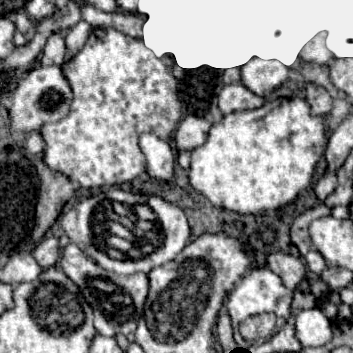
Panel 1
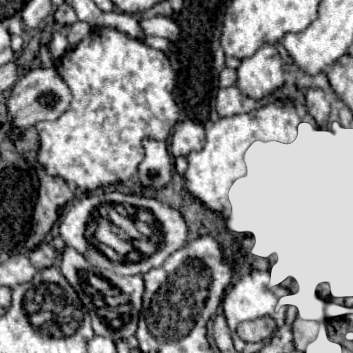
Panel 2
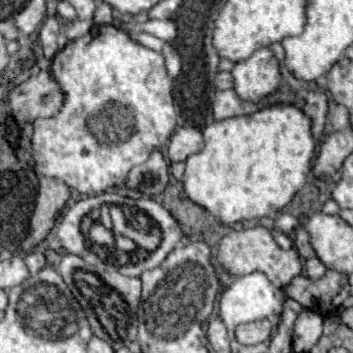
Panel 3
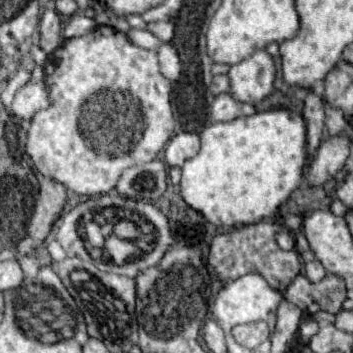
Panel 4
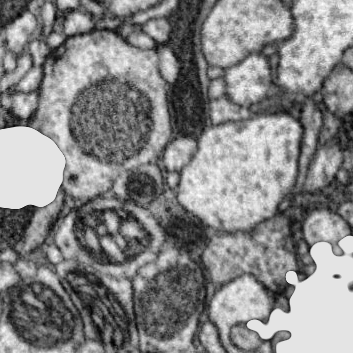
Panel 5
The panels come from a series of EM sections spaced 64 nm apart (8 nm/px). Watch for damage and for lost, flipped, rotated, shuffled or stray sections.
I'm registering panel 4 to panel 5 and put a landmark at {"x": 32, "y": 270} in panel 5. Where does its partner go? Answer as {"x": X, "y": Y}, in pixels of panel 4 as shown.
{"x": 32, "y": 270}

